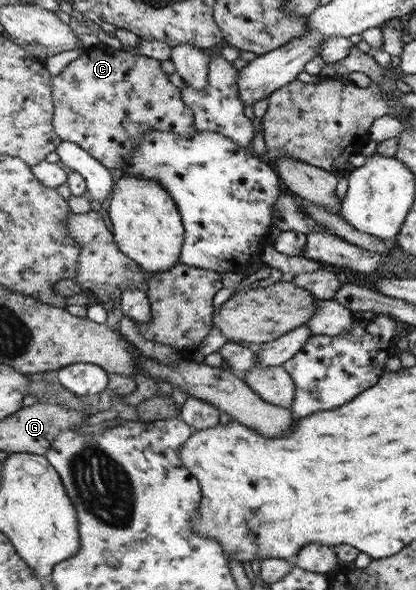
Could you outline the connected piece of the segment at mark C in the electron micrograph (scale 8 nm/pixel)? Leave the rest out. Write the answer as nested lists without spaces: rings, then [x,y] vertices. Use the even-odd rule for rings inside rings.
[[[100,43],[95,48],[84,50],[80,57],[72,61],[52,83],[52,100],[54,100],[55,131],[65,142],[72,142],[80,149],[86,149],[96,160],[108,168],[122,168],[126,160],[133,157],[136,148],[143,143],[144,136],[152,131],[175,132],[190,138],[194,135],[195,117],[191,107],[182,99],[179,88],[170,83],[162,71],[160,61],[126,52],[114,50]]]

